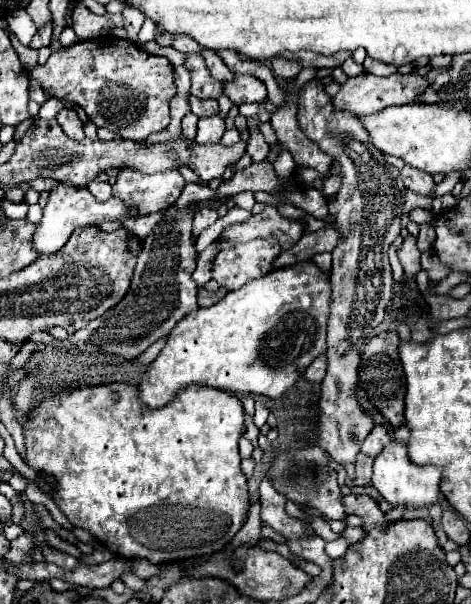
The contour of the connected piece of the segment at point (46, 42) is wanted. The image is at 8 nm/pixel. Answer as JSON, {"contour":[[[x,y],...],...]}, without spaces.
{"contour":[[[46,22],[46,24],[36,32],[36,36],[34,36],[34,40],[32,40],[30,46],[32,46],[32,48],[50,46],[50,22]]]}

